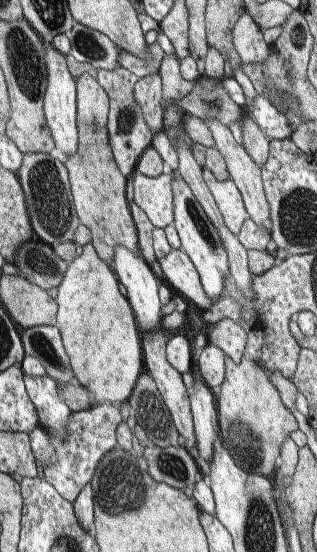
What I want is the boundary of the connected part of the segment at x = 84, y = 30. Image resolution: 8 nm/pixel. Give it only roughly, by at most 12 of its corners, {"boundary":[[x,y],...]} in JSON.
{"boundary":[[75,22],[70,54],[97,70],[120,69],[120,47]]}

